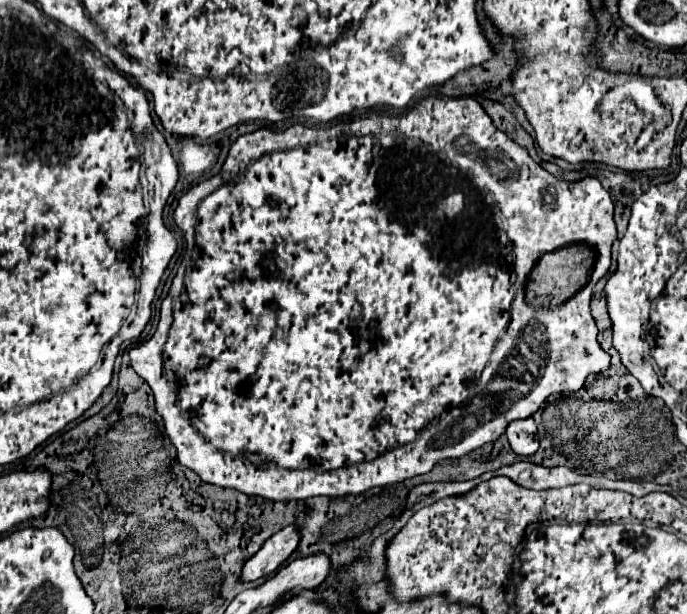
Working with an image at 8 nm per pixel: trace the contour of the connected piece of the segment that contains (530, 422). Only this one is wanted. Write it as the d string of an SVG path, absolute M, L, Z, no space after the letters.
M526 418L526 420L514 420L508 424L506 428L506 436L508 442L512 446L512 450L518 456L532 456L538 450L538 434L536 434L536 422L534 418Z

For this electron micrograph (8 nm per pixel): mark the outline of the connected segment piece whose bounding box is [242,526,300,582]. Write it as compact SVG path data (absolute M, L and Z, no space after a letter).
M286 526L284 530L276 532L250 560L246 560L242 566L242 582L254 582L276 572L278 566L296 550L298 540L300 536L296 532L296 526Z

